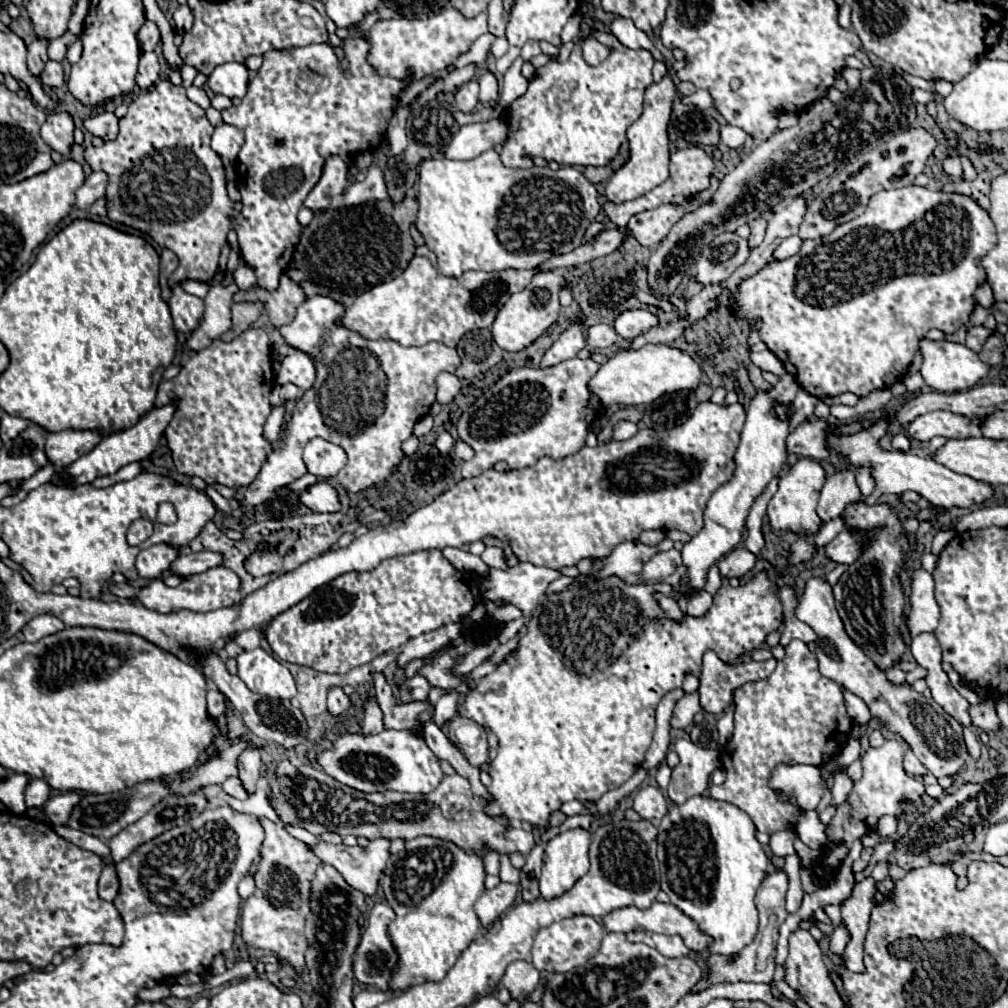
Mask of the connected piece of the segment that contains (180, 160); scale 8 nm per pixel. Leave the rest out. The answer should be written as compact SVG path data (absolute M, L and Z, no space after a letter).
M156 80L128 106L128 114L120 120L120 134L116 140L84 150L88 166L108 174L108 218L148 234L160 248L170 248L178 256L180 266L168 278L170 288L184 280L210 282L218 272L220 248L226 242L226 234L232 226L234 208L226 192L222 160L210 148L212 132L214 126L208 122L206 112L188 100L184 86L174 86L170 80Z

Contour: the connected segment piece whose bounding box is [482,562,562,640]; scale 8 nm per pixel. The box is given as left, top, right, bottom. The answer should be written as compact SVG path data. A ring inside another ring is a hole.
M520 562L514 568L508 570L488 570L486 574L482 574L482 596L490 598L490 600L508 600L510 604L518 606L522 610L522 618L508 622L508 626L502 632L502 640L510 640L518 634L518 630L522 628L522 624L528 622L530 614L534 612L534 608L538 606L538 600L546 594L546 588L550 582L562 578L562 574L554 568L544 568L544 566L534 566L530 562Z

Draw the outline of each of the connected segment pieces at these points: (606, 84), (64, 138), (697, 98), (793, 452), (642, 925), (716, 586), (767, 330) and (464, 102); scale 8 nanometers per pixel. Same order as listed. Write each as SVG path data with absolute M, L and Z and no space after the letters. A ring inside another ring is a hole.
M594 30L590 36L612 48L612 54L602 64L588 66L582 58L582 44L576 40L576 46L566 62L550 62L536 70L528 92L506 112L510 138L504 142L504 150L500 154L504 166L532 168L532 158L536 156L544 160L556 160L560 166L606 166L616 156L620 144L626 140L626 128L642 114L644 90L652 84L654 58L648 50L630 50L622 46L612 34Z
M66 112L48 114L46 122L40 128L42 140L62 156L68 156L74 146L74 122Z
M698 90L696 94L692 94L688 98L682 98L682 102L690 102L698 108L714 108L714 98L706 90Z
M806 420L798 424L786 438L786 450L790 456L806 456L824 460L830 456L826 450L826 422L822 420Z
M654 902L650 910L638 910L634 906L614 910L602 918L602 926L606 932L632 932L632 930L646 930L656 934L678 934L684 942L700 954L710 944L690 918L686 918L674 904L660 904Z
M714 566L714 570L710 570L710 578L706 580L704 590L706 590L708 594L716 594L716 592L720 590L720 586L722 586L722 578L720 578L720 574L718 574L718 568Z
M906 186L906 188L898 188L898 190L882 190L878 194L874 194L868 202L868 208L862 216L836 226L834 232L830 232L828 236L822 238L814 238L814 240L804 240L802 248L798 254L786 258L786 260L772 260L768 262L758 274L746 278L740 282L736 296L730 300L730 312L746 322L756 322L762 320L760 326L760 340L768 346L770 352L774 352L780 362L784 364L786 372L790 372L796 382L802 386L802 390L806 390L808 394L816 396L816 398L824 398L824 396L840 396L844 392L852 392L858 398L868 396L874 390L884 390L894 386L896 382L902 380L902 376L908 372L912 358L916 354L916 342L924 338L924 334L932 328L936 330L944 330L944 334L954 334L960 326L968 324L970 314L976 308L976 298L974 292L976 288L986 282L986 270L980 264L980 258L984 258L992 248L996 246L996 230L994 230L994 222L990 218L990 214L978 206L970 196L964 194L952 194L952 192L942 192L942 190L928 190L922 186ZM902 262L910 262L910 264L928 264L928 272L924 274L904 274L900 272L898 264Z
M472 80L470 84L464 84L456 90L456 104L462 112L468 112L468 106L478 104L478 82Z

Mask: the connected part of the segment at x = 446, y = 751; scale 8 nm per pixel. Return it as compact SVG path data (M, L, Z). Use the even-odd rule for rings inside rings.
M426 720L422 722L422 738L426 740L426 744L430 746L430 750L434 750L434 754L440 758L440 760L448 760L452 764L452 768L470 780L470 786L472 786L472 792L482 798L482 800L490 800L488 794L486 794L486 788L482 786L480 782L480 770L470 766L466 762L466 758L462 756L462 752L448 740L448 736L436 726L434 720Z

